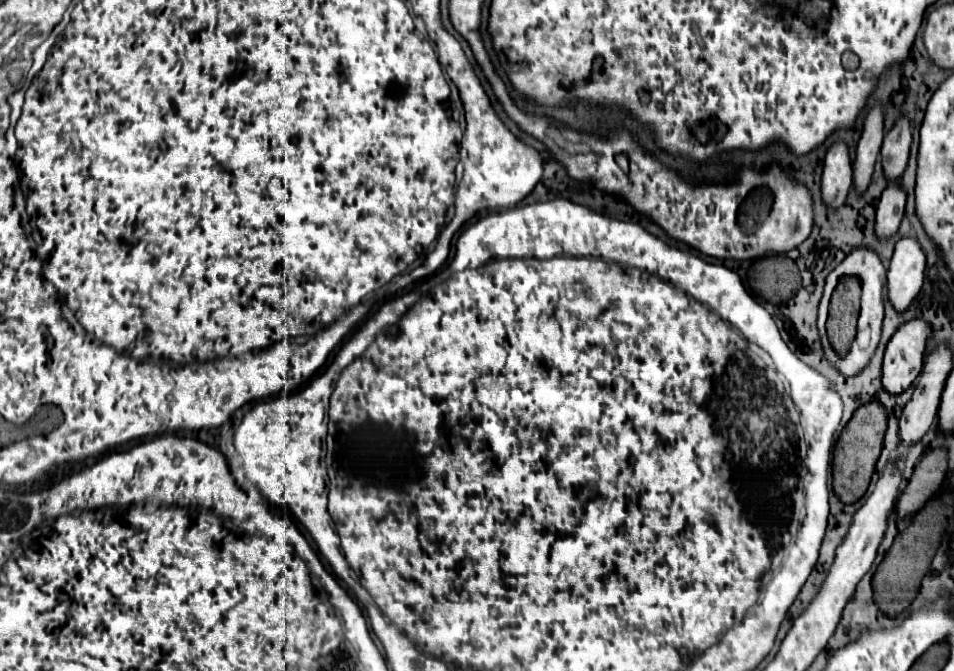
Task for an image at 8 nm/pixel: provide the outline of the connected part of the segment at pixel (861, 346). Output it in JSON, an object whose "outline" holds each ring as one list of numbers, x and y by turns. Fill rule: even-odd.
{"outline":[[857,246,853,248,851,254,847,254,847,258,827,276,827,282,825,282,825,292,823,292,823,298,821,298,821,304,819,304,819,334,821,334,821,340,825,342,825,336,827,336,827,330,825,330,825,322,827,322,827,308,829,308,829,298,831,298,831,292,835,290,837,282,841,276,845,274,855,274,861,278,861,286,863,286,863,294,861,294,861,314,859,314,859,324,857,324,857,333,855,340,851,342,851,348,845,352,845,354,837,354,833,348,825,348,827,352,827,358,829,362,837,362,837,370,843,374,843,376,855,376,861,372,861,368,871,360,871,354,875,352,875,346,879,344,879,338,881,338,881,322,883,322,883,314,885,314,885,306,883,306,883,286,887,282,887,268,881,260,881,256,877,252,873,252,871,248,867,246]]}

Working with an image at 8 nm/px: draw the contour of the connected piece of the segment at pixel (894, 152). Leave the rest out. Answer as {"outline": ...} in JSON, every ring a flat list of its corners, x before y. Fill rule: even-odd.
{"outline":[[901,114,895,126,885,134,881,146,881,160,883,160,883,170,887,180,899,180,901,174,905,172,911,140,913,140,911,118,907,114]]}

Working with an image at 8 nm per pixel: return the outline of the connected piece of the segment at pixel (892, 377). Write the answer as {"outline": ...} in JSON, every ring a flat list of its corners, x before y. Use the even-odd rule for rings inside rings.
{"outline":[[909,320,897,328,883,358,883,386,891,394,907,390,923,368,927,340,933,328,925,320]]}

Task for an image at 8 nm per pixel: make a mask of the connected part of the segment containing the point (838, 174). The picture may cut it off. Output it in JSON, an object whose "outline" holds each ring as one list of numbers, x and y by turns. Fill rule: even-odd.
{"outline":[[843,140,831,144,825,156,821,192,827,206,837,208,845,202,849,188,853,186,853,166,849,158,849,148]]}

